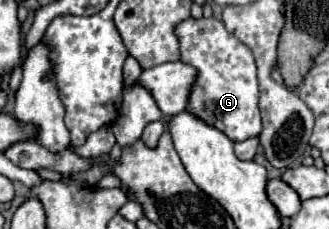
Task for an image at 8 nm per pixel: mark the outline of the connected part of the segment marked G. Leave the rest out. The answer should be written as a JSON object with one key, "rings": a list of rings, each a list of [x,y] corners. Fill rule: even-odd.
{"rings":[[[186,18],[182,22],[176,24],[174,28],[178,42],[180,42],[180,60],[188,66],[196,68],[196,80],[190,88],[188,94],[188,112],[194,114],[196,118],[204,120],[206,124],[218,128],[220,132],[224,132],[230,140],[238,142],[238,140],[246,140],[250,136],[258,136],[262,132],[262,124],[260,124],[260,110],[258,110],[258,66],[254,60],[252,50],[240,42],[234,34],[230,34],[222,20],[218,18]]]}

